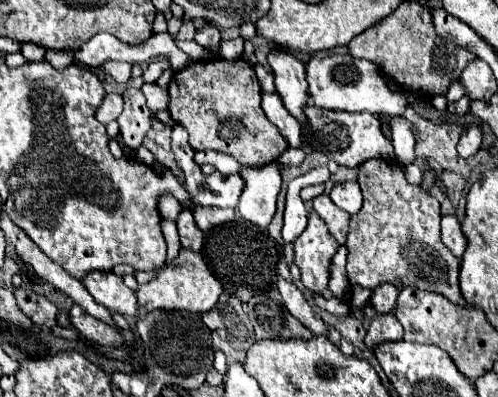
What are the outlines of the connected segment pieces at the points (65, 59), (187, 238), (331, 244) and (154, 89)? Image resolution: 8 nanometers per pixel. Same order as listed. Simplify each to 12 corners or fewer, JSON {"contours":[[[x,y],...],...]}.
{"contours":[[[46,50],[46,60],[54,68],[72,64],[74,54]],[[182,210],[176,224],[182,248],[200,252],[204,234],[192,218]],[[312,210],[294,242],[294,264],[308,290],[328,288],[338,242]],[[144,84],[142,92],[150,112],[168,108],[168,92],[156,84]]]}

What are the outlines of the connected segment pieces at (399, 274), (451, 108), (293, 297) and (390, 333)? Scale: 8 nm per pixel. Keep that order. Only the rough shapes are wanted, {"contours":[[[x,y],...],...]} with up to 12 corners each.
{"contours":[[[366,160],[350,216],[350,284],[466,306],[440,202],[396,160]],[[464,94],[456,102],[448,102],[448,112],[468,112],[472,98]],[[278,280],[284,306],[314,334],[328,326],[292,282]],[[374,314],[366,346],[402,340],[404,328],[394,314]]]}

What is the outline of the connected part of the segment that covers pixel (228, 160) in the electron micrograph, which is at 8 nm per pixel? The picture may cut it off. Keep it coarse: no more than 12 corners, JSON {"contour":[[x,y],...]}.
{"contour":[[210,150],[196,152],[199,166],[212,164],[222,174],[238,173],[232,156]]}

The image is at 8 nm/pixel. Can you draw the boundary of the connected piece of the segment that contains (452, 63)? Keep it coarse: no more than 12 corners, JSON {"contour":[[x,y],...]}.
{"contour":[[402,2],[350,44],[350,54],[428,96],[474,58]]}

